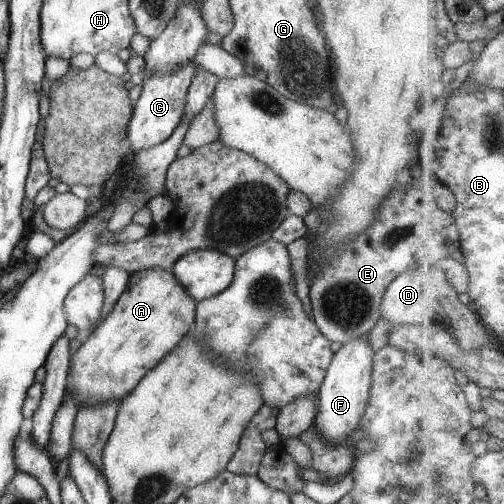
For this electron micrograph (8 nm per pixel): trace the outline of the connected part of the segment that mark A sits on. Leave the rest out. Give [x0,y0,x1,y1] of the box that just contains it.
[66,267,196,408]

